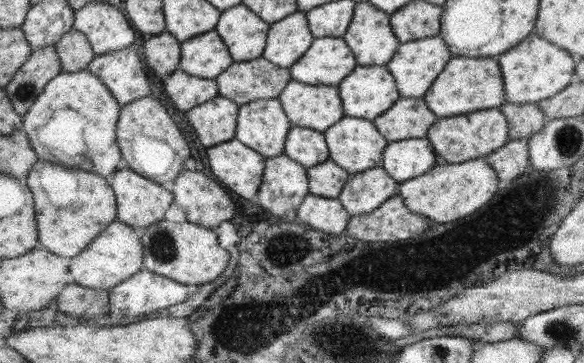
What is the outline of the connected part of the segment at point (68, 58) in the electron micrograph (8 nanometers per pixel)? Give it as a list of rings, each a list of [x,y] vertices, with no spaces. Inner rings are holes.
[[[76,27],[56,46],[64,65],[64,72],[67,73],[88,70],[90,64],[98,56],[88,35]]]

